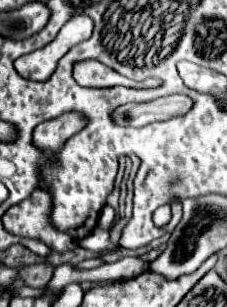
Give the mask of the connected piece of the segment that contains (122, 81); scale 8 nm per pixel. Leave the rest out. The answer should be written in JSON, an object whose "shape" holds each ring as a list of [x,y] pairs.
{"shape":[[[86,59],[74,63],[74,79],[82,87],[114,87],[114,85],[124,85],[137,89],[149,89],[158,85],[158,79],[146,79],[142,82],[130,81],[124,75],[116,73],[114,69],[106,67],[104,63],[96,59]]]}

